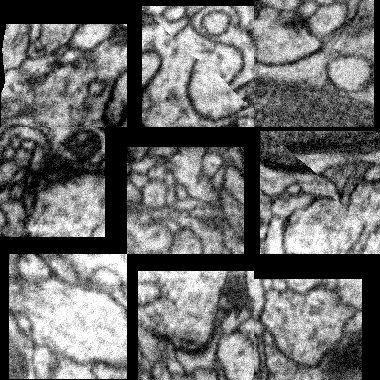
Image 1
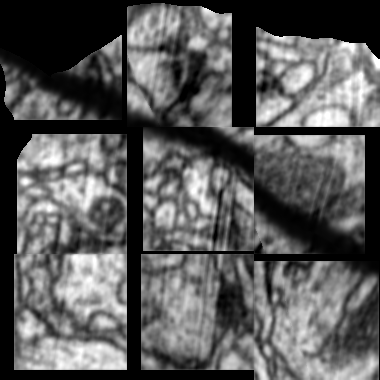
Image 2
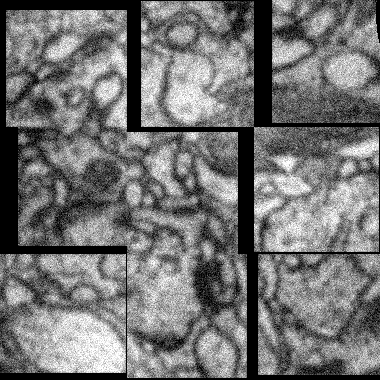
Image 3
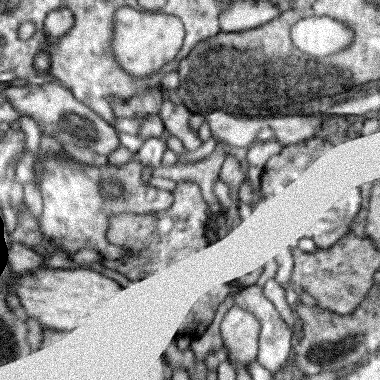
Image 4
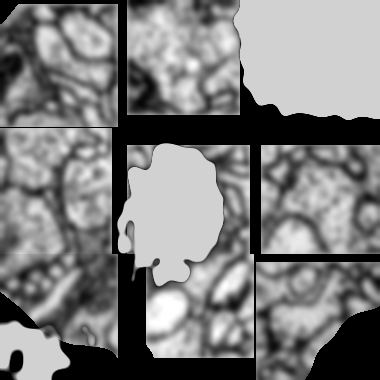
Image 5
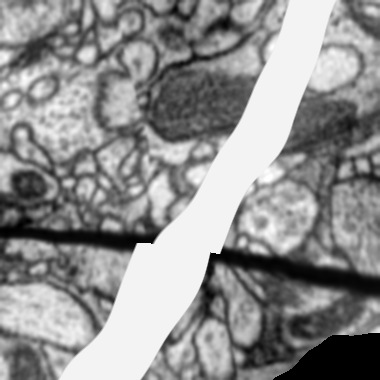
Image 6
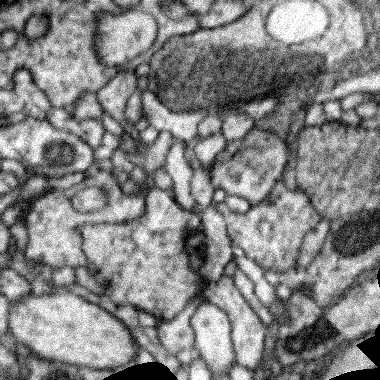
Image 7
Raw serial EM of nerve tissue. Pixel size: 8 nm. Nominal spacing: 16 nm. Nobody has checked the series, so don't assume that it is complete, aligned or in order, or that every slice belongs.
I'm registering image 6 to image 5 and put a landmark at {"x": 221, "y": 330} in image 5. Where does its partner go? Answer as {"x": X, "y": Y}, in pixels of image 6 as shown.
{"x": 250, "y": 4}

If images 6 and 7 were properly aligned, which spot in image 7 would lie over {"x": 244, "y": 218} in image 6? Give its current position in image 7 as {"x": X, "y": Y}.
{"x": 219, "y": 173}

